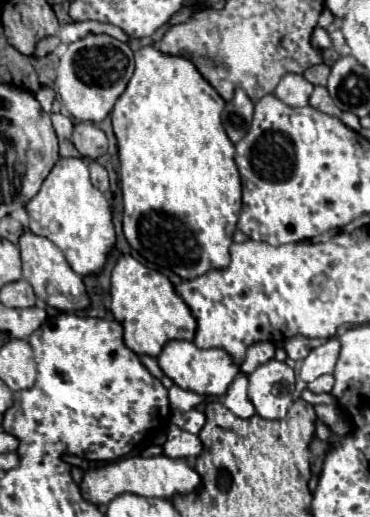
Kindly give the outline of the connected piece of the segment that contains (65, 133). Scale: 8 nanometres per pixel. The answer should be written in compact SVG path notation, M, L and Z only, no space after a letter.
M51 114L51 120L53 120L53 126L55 126L55 130L57 130L57 136L59 136L59 140L67 140L69 136L71 136L71 132L73 132L73 122L71 122L71 118L67 118L67 116L63 116L63 114Z

